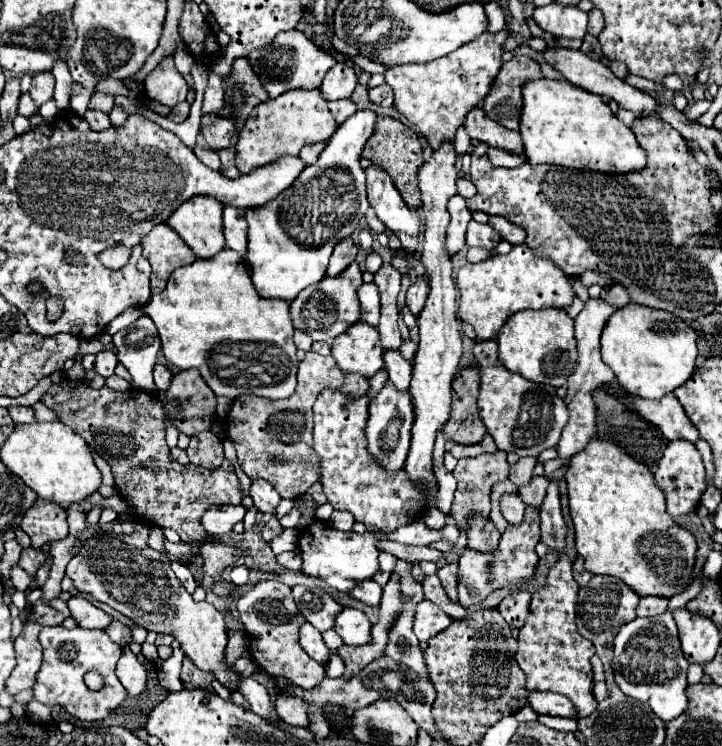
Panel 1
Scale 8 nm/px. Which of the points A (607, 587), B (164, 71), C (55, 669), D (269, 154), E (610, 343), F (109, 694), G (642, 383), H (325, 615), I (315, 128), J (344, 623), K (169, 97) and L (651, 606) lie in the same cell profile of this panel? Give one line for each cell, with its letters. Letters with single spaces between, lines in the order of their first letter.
A
B K
C F
D I
E G
H
J
L

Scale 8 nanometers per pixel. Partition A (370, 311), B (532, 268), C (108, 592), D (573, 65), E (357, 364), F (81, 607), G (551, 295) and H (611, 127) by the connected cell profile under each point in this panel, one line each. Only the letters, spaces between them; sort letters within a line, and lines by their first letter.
A
B G
C
D
E
F
H

